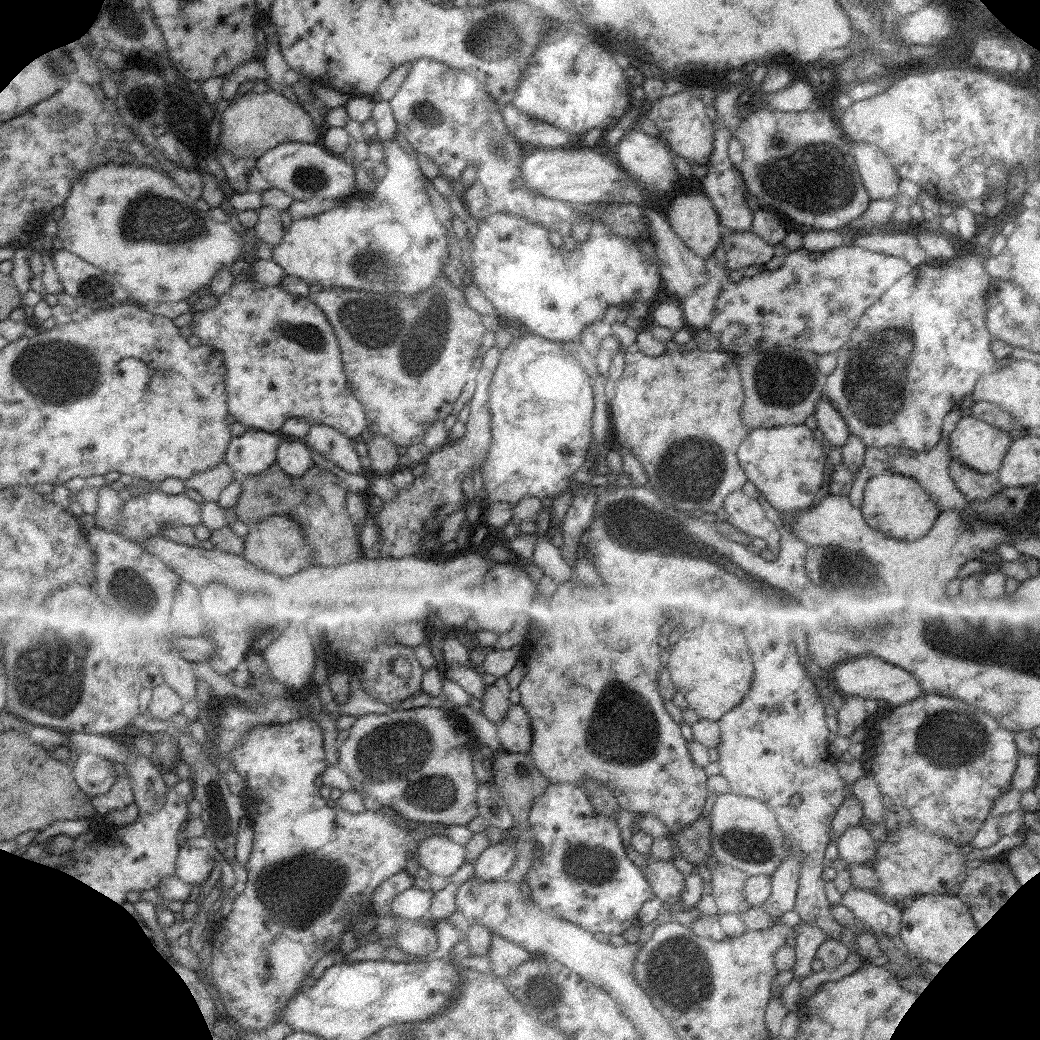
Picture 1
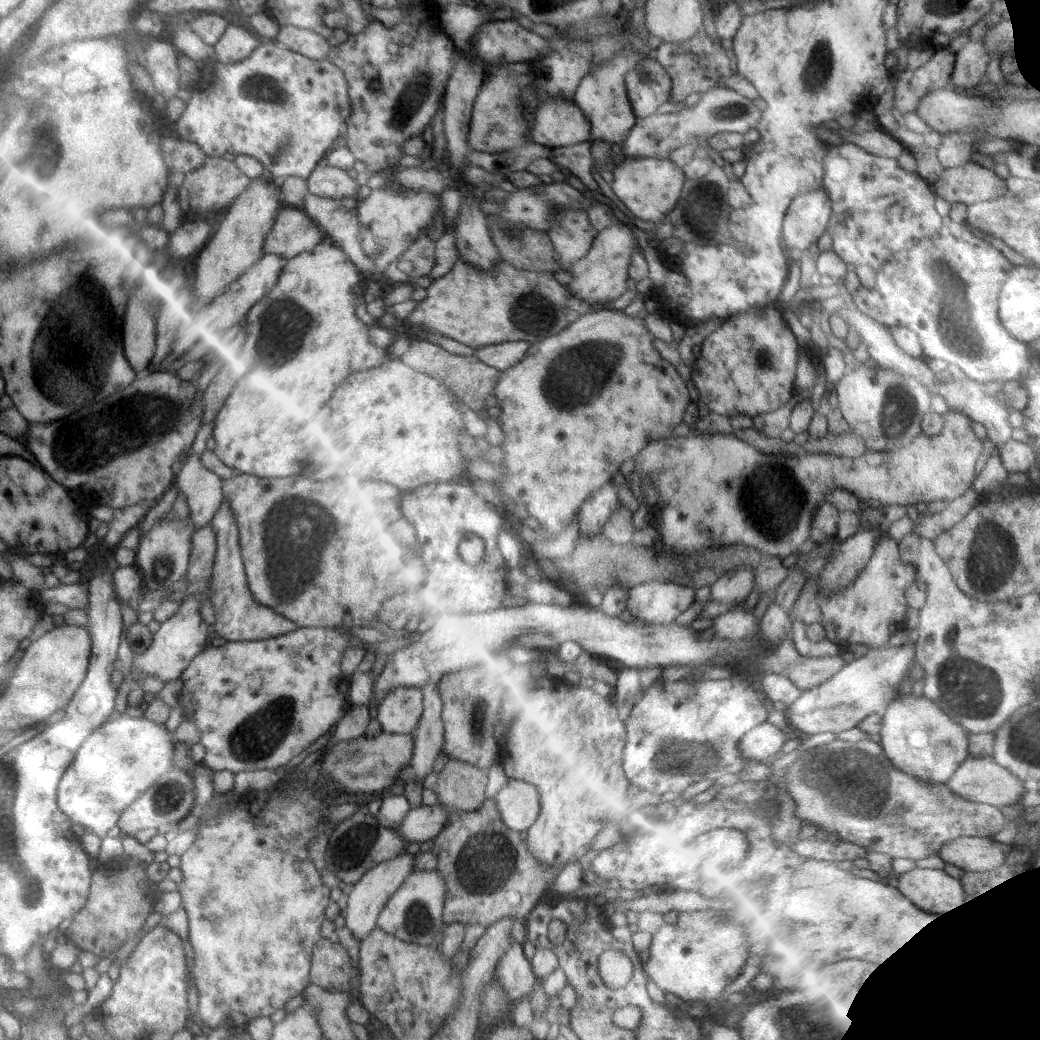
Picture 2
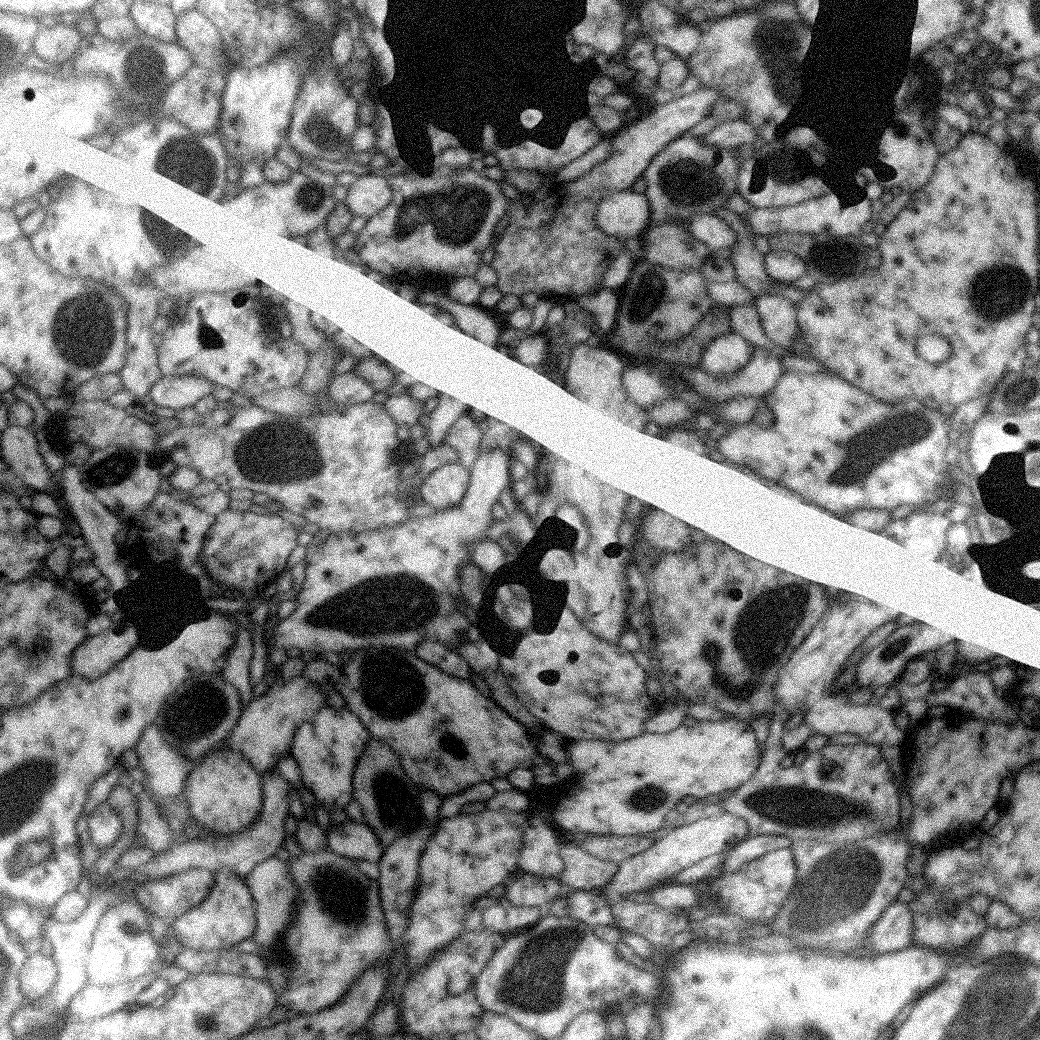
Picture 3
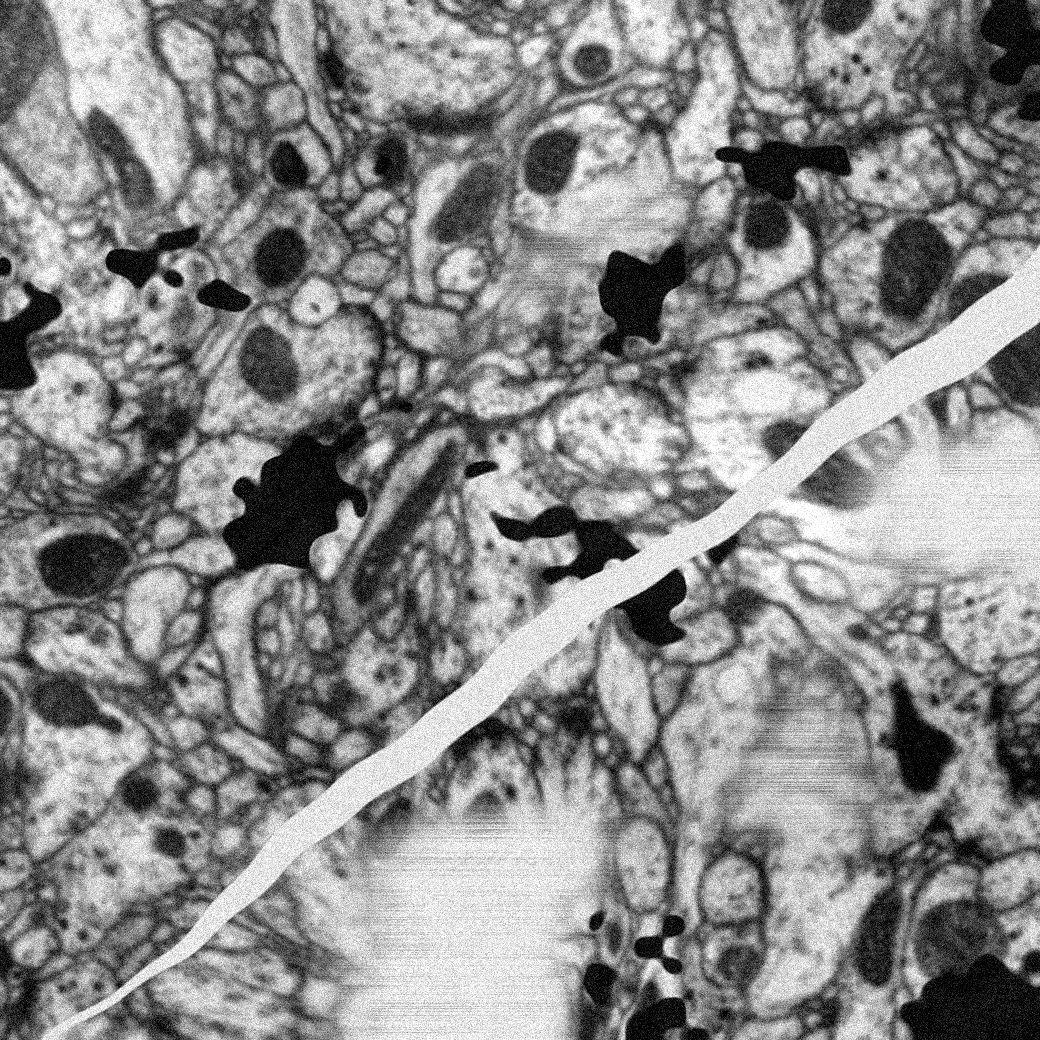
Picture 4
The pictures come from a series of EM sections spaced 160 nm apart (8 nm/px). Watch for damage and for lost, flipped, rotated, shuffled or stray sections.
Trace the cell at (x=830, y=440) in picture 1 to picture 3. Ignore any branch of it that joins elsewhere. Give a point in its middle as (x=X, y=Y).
(x=357, y=841)

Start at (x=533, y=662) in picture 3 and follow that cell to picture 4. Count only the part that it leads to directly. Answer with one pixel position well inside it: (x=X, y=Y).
(x=618, y=427)

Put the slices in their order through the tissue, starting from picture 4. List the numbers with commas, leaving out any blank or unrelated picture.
4, 2, 3, 1

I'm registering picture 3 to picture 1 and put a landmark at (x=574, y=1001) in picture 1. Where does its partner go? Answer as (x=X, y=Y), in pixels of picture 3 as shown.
(x=142, y=221)

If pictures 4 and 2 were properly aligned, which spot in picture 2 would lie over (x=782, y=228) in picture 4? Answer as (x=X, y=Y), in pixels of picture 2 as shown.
(x=152, y=545)

